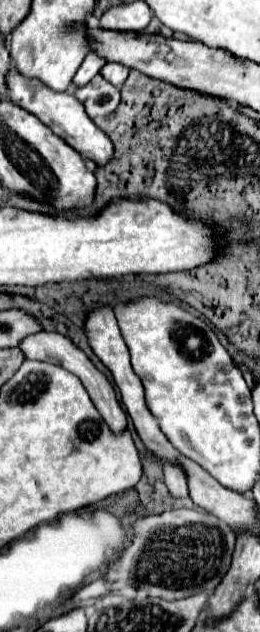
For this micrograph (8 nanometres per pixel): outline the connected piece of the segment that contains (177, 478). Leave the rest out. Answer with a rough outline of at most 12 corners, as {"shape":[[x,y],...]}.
{"shape":[[164,463],[165,484],[174,497],[188,495],[186,471]]}

